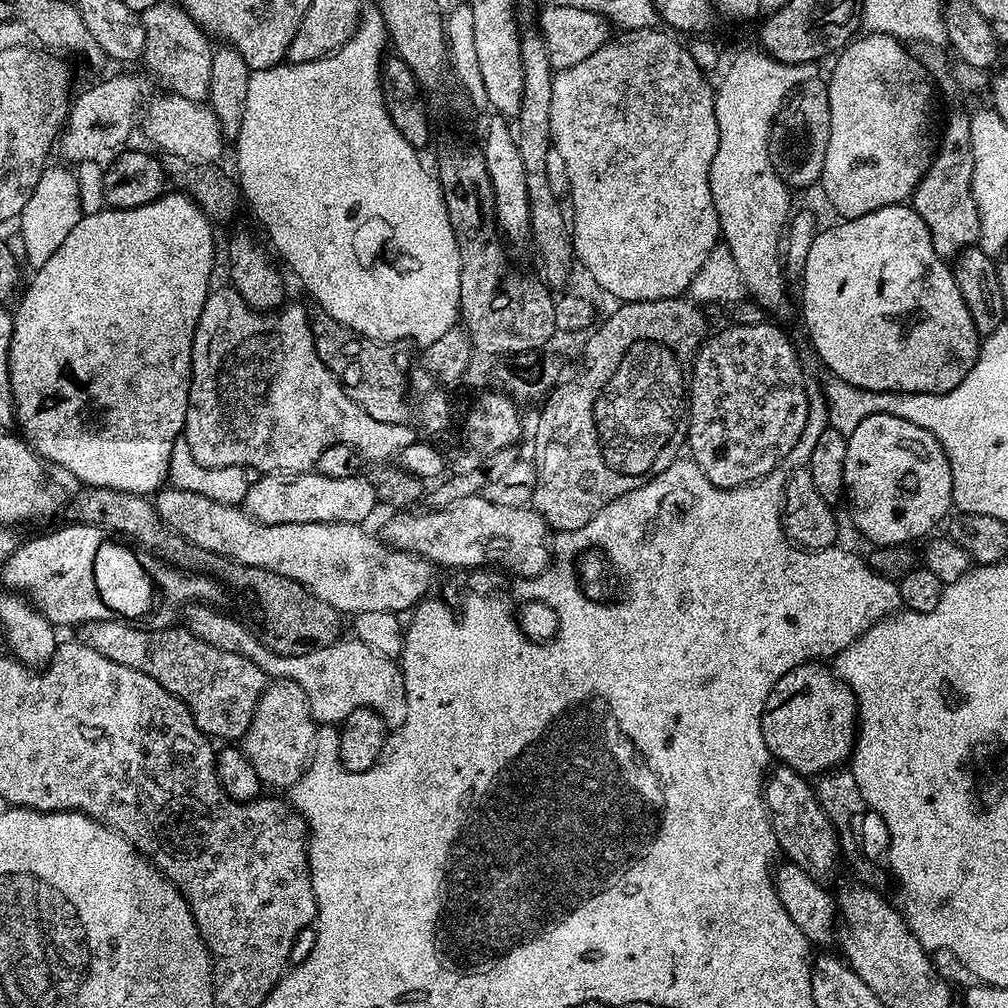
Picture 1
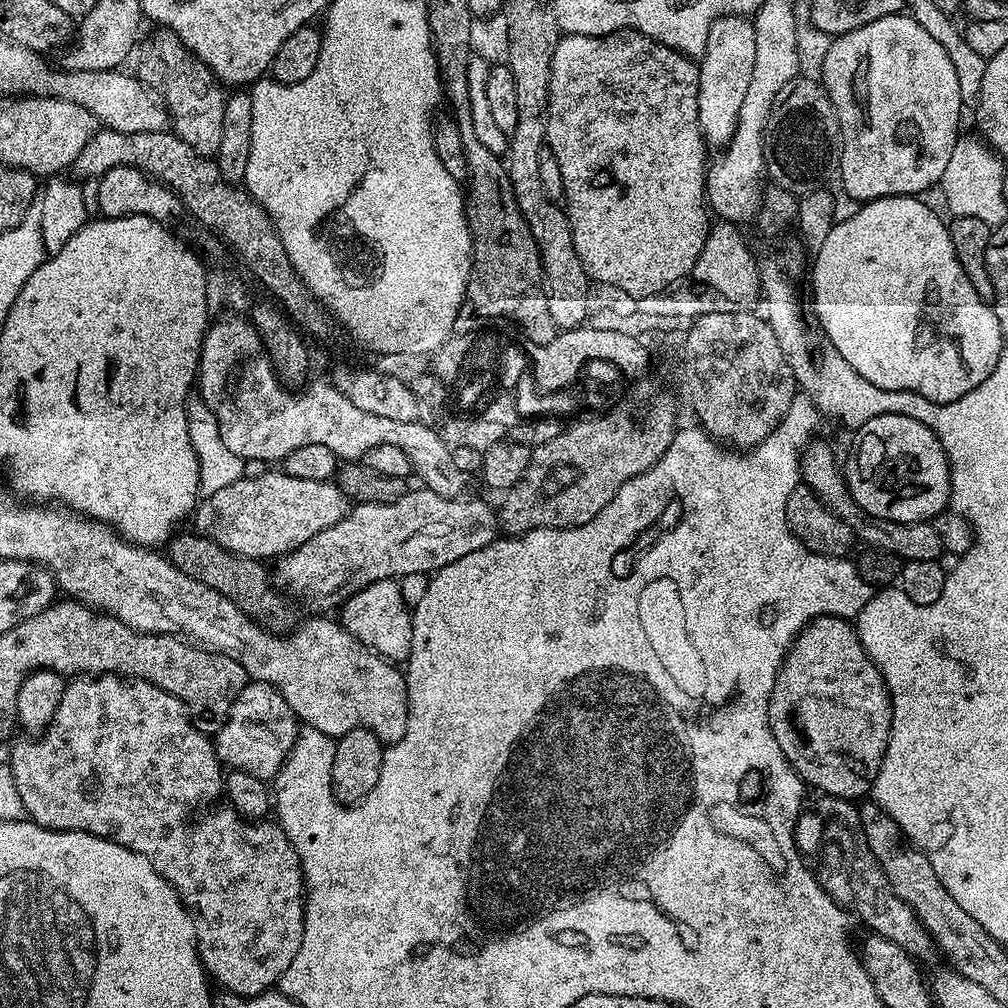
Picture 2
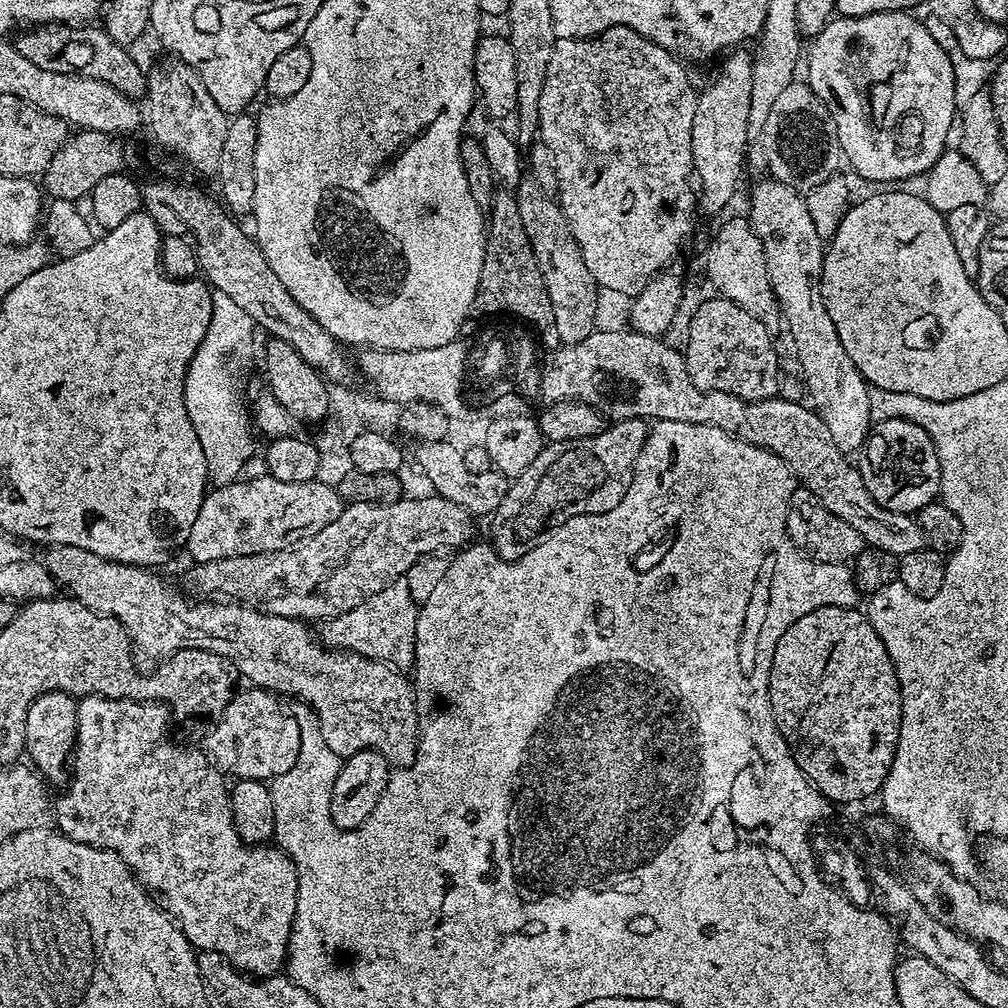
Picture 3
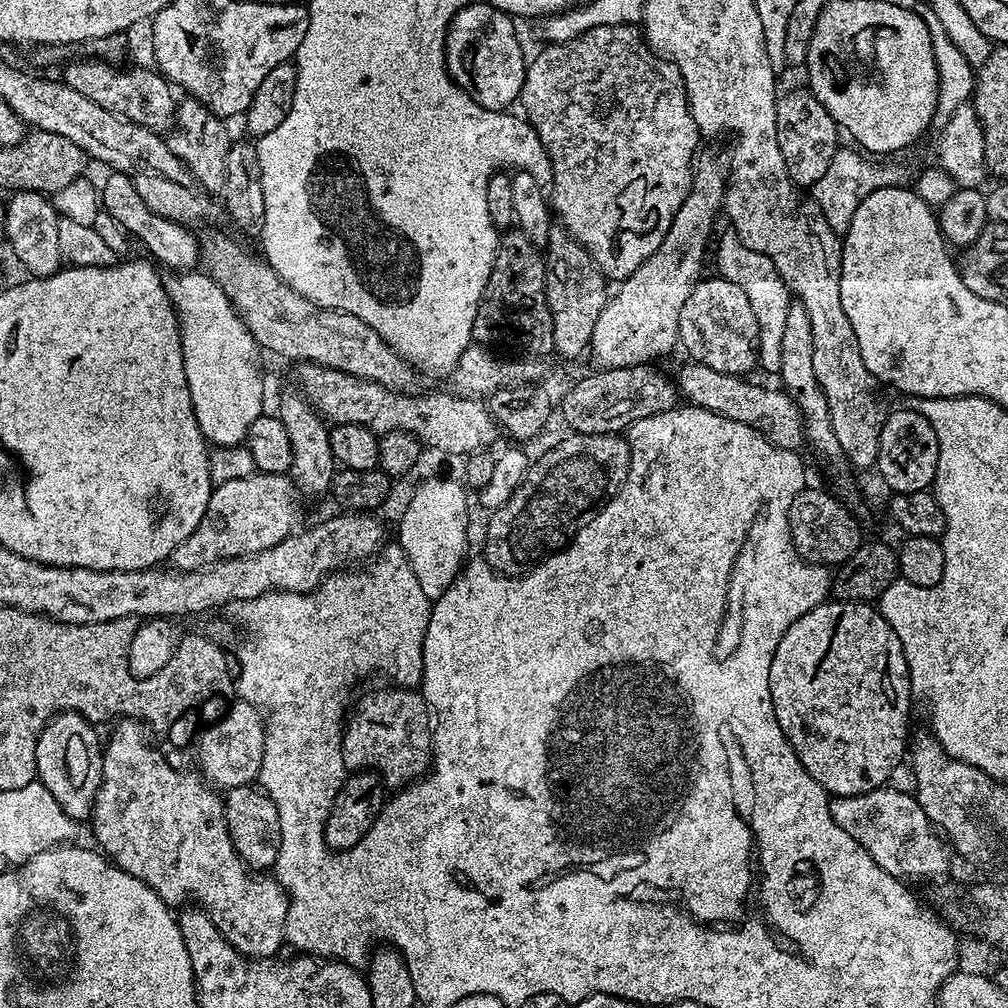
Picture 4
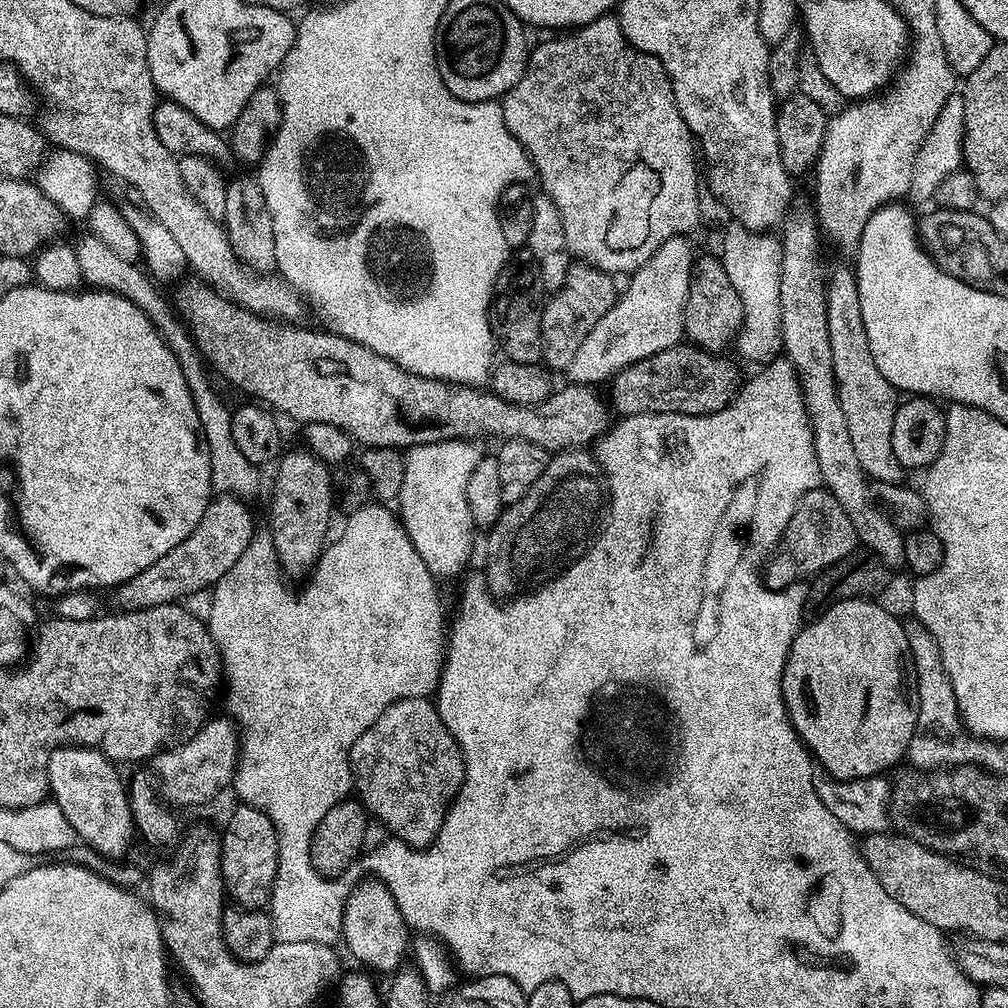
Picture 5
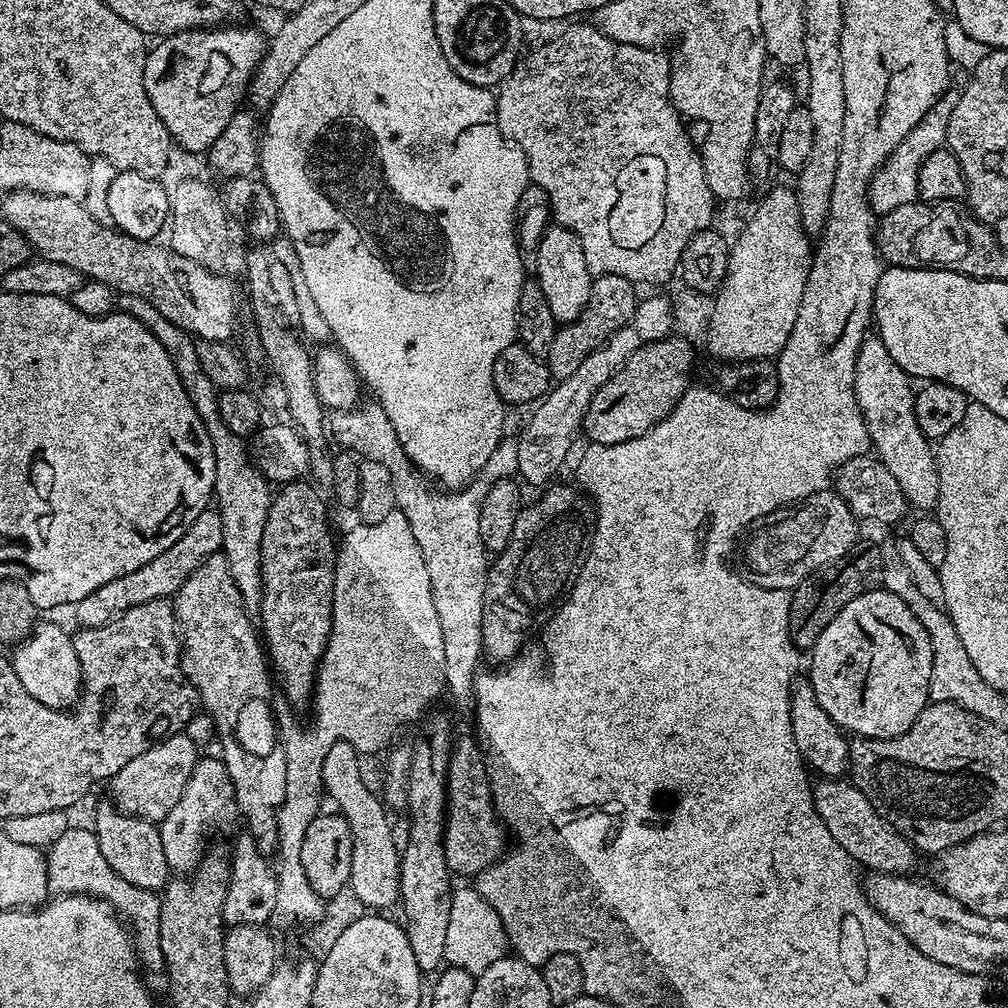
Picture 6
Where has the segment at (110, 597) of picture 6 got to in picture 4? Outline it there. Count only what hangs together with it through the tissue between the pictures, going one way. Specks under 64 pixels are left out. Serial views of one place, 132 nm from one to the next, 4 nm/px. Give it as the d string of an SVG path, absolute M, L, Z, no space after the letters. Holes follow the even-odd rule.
M253 474L239 476L227 480L225 484L216 484L212 490L212 497L206 506L206 514L202 514L202 522L190 534L190 538L182 541L170 557L170 564L177 573L197 572L200 569L209 569L221 561L238 559L244 556L254 556L257 552L273 548L287 536L292 535L292 522L296 518L296 500L294 485L287 475L269 476L267 474Z

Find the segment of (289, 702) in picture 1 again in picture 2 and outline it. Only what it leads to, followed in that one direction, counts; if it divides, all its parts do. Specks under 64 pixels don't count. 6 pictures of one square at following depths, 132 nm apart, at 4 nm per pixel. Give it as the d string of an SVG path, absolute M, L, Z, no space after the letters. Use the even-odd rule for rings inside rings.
M250 682L244 687L242 694L238 694L234 706L219 728L220 733L214 736L214 747L216 759L221 765L237 772L254 774L258 779L268 782L280 773L280 768L292 753L298 721L286 698L282 698L278 690L274 690L269 684Z

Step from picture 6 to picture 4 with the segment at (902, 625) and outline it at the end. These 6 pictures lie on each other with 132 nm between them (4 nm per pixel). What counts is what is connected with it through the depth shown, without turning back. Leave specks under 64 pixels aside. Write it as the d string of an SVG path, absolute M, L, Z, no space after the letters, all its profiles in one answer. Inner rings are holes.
M825 602L811 608L802 614L802 618L798 618L798 622L788 627L786 634L782 634L782 642L778 642L778 650L774 650L774 658L770 662L770 698L778 726L782 726L782 734L786 734L810 778L814 778L814 782L821 784L825 792L833 797L866 794L875 788L885 787L891 781L892 771L904 759L909 745L910 717L914 712L912 687L914 681L910 675L910 661L904 656L904 648L898 642L890 622L886 622L882 613L868 602Z

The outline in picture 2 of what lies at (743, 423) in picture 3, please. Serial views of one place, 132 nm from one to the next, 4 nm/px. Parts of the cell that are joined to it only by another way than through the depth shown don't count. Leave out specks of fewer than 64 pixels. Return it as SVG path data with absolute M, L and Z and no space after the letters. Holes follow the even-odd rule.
M819 438L813 439L800 452L800 479L803 487L812 493L828 507L838 518L842 518L851 526L853 533L865 540L868 548L881 548L883 552L894 554L901 562L930 562L940 560L945 555L942 538L938 538L938 530L934 530L931 522L922 524L895 524L889 520L874 520L866 518L864 513L852 500L852 489L849 481L844 481L840 468L836 465L836 456L828 444L823 444Z

